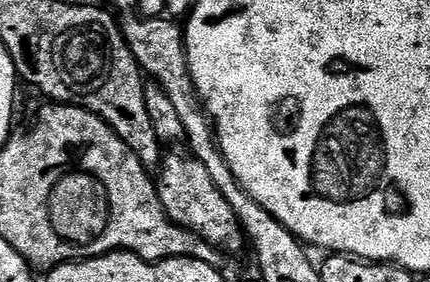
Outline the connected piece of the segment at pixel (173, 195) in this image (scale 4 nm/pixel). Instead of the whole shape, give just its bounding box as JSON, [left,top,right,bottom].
[155,153,241,252]

